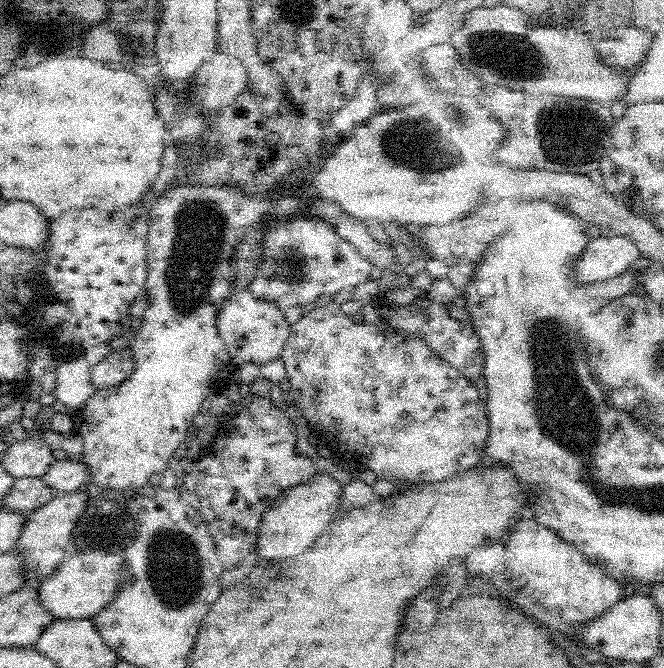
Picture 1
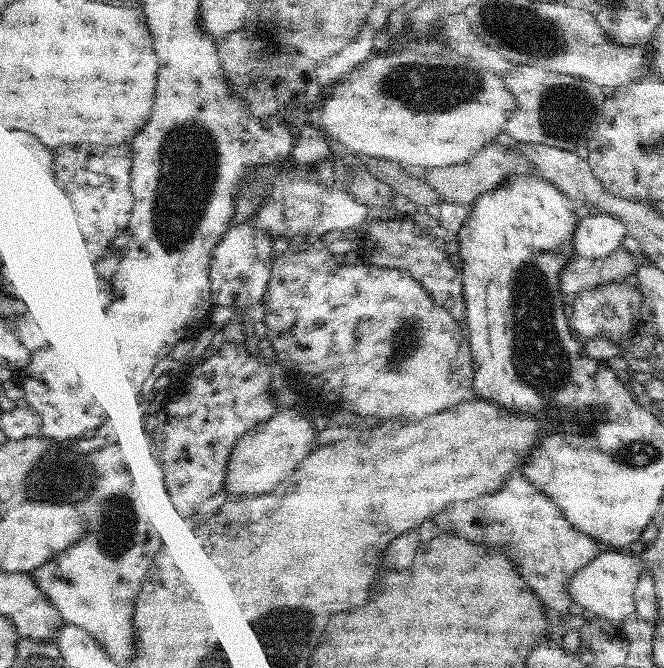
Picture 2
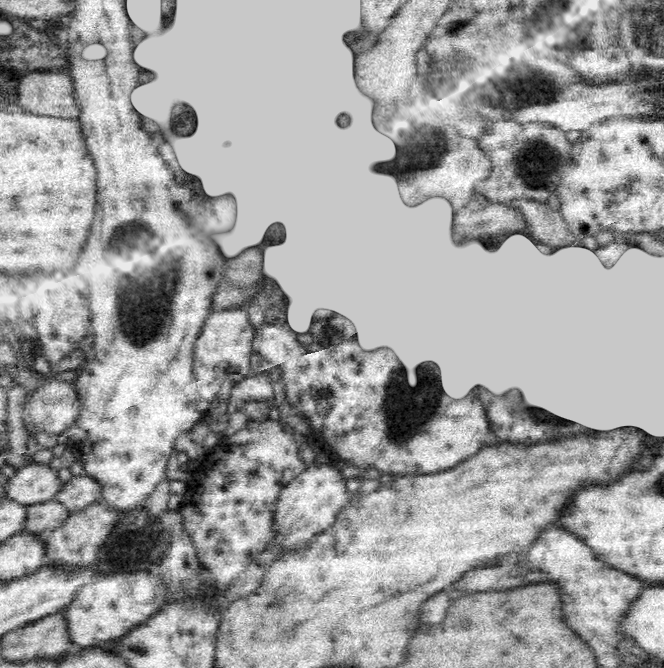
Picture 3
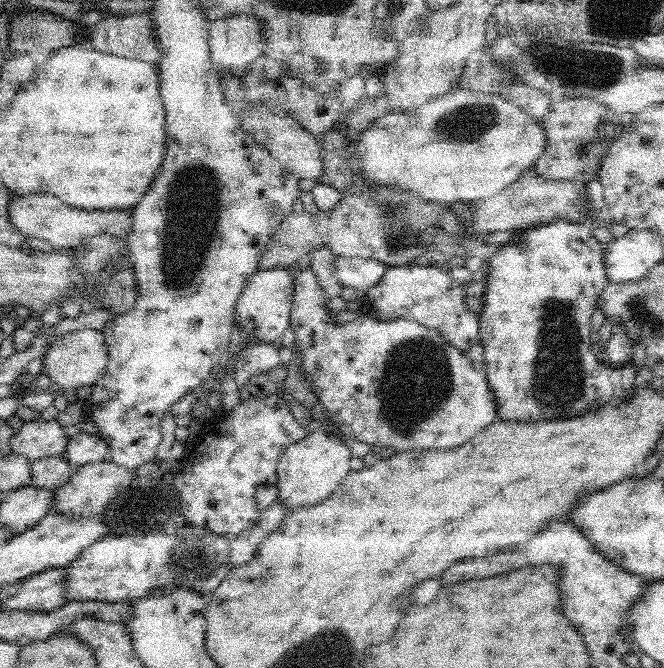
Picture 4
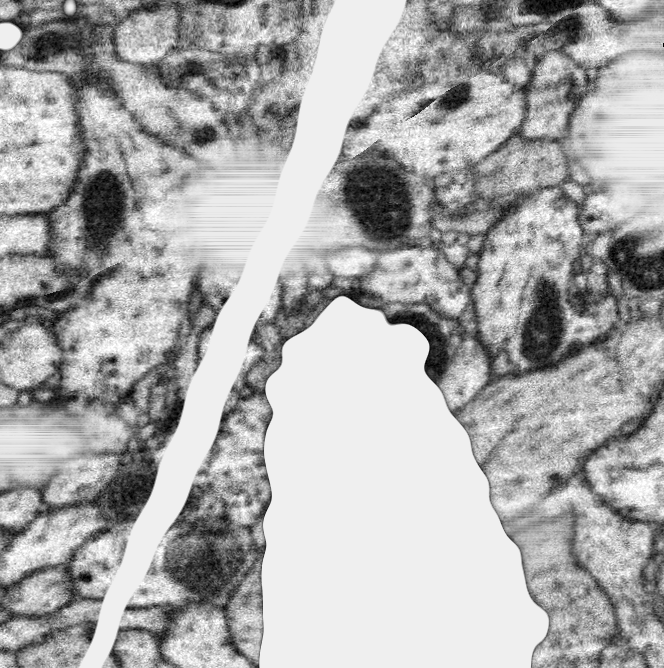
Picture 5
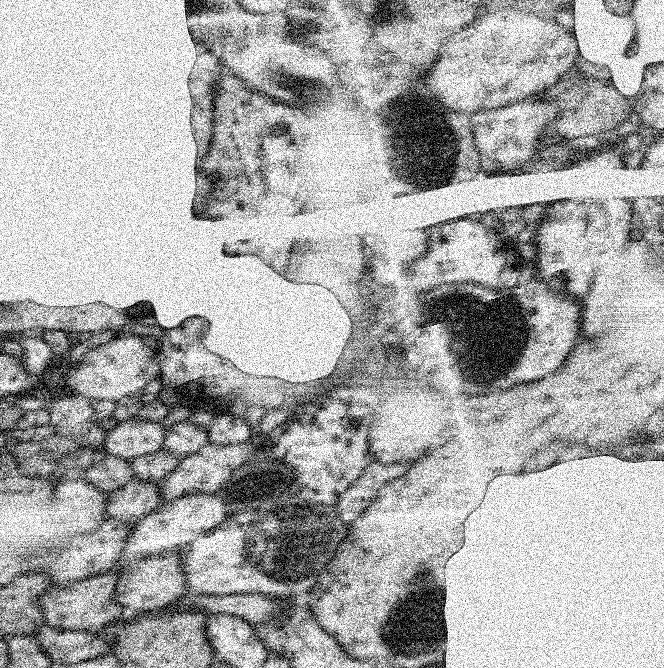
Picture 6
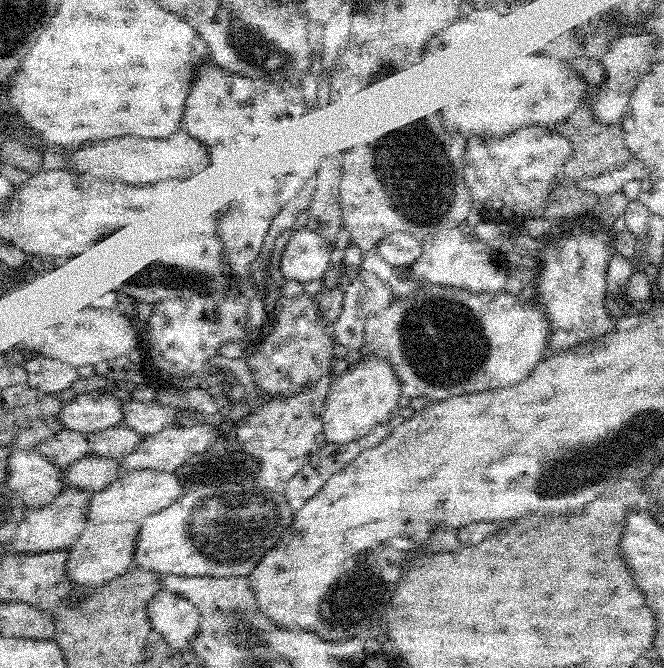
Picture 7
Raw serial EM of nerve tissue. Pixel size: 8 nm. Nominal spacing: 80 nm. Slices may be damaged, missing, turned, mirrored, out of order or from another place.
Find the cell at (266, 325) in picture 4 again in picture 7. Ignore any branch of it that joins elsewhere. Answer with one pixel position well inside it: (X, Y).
(308, 255)

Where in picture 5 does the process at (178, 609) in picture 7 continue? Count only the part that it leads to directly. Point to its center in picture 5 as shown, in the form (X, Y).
(142, 651)

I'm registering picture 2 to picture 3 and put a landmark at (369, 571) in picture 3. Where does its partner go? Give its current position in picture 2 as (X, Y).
(337, 507)

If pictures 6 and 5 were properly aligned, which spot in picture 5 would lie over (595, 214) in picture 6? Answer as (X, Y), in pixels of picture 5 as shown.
(542, 240)

